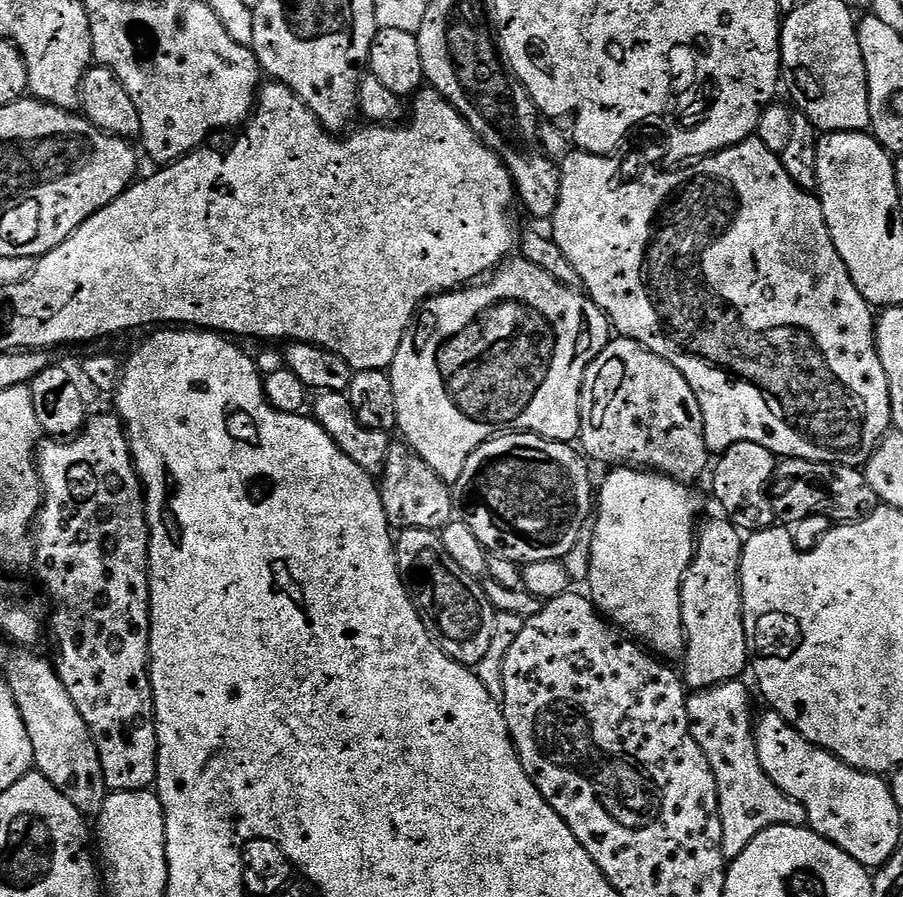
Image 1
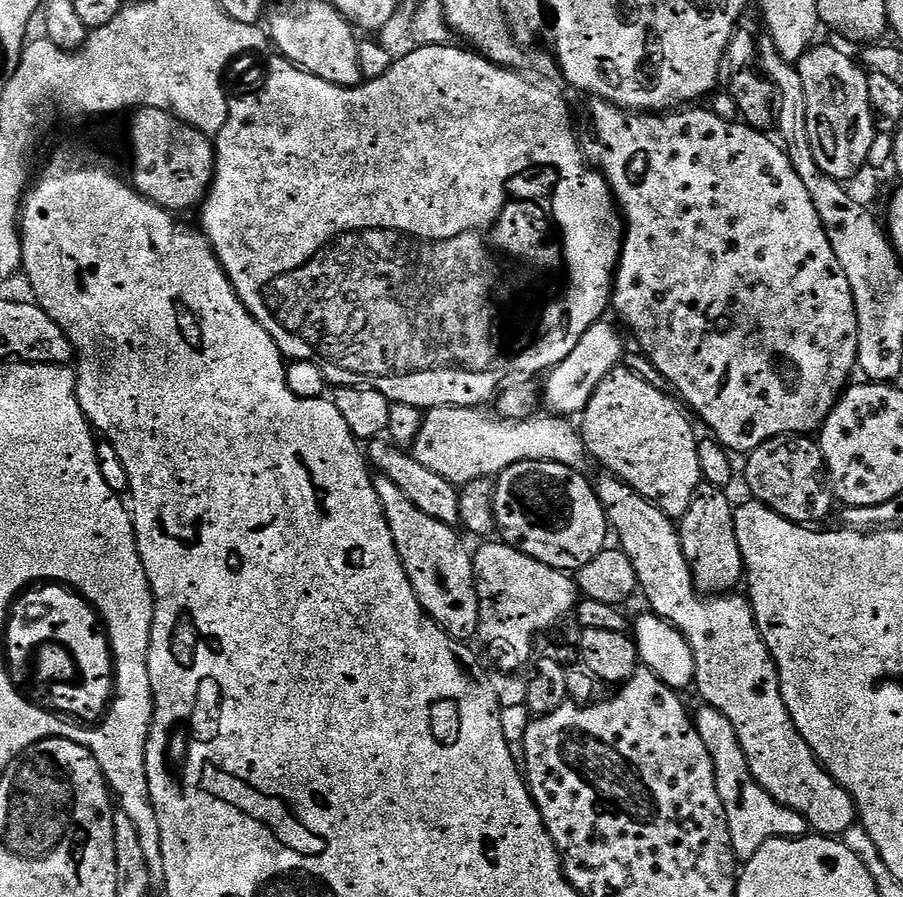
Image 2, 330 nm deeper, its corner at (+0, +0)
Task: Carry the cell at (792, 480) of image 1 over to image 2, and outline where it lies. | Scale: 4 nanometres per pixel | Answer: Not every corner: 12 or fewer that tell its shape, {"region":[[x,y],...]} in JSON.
{"region":[[811,435],[747,453],[751,499],[794,524],[837,507]]}

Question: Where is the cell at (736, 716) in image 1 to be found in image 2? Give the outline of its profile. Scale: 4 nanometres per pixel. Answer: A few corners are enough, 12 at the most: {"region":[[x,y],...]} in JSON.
{"region":[[695,709],[737,861],[809,835],[754,777],[734,722]]}

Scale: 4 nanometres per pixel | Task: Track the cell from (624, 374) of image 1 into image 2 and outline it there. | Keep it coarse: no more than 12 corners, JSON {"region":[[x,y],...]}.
{"region":[[617,366],[578,427],[589,457],[673,522],[702,484],[668,392]]}

